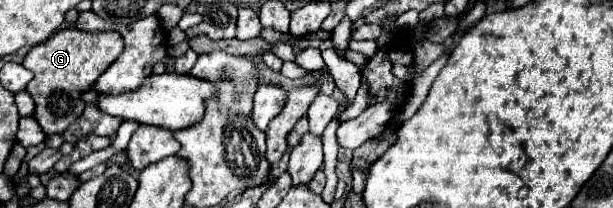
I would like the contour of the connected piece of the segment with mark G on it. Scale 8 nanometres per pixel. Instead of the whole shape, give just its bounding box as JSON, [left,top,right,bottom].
[22,27,124,135]

